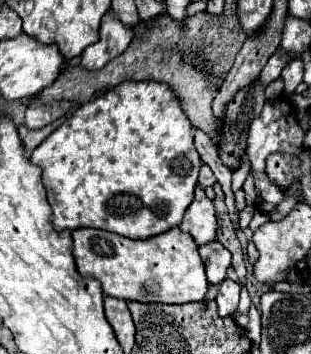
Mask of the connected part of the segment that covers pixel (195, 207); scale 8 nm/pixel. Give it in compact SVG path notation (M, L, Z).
M201 187L195 189L195 199L185 211L185 217L179 225L181 231L191 233L197 245L205 245L215 239L217 231L217 217L215 217L215 207L213 201L207 199L205 191Z

